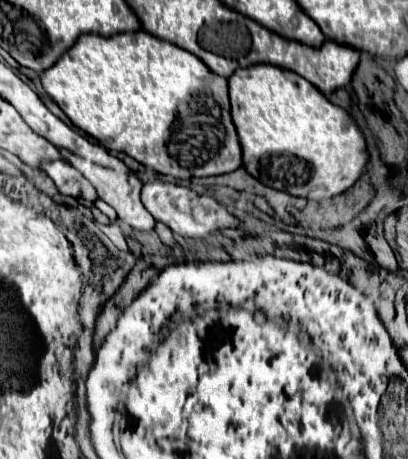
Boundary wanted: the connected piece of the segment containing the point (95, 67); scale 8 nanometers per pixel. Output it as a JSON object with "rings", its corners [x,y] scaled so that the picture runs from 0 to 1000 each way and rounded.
{"rings":[[[355,68],[292,72],[282,81],[203,72],[130,146],[96,163],[96,172],[115,207],[194,285],[238,303],[262,329],[311,333],[395,381],[468,390],[547,381],[591,364],[586,303],[566,272],[556,172],[517,159],[478,120],[414,89],[395,89]]]}

